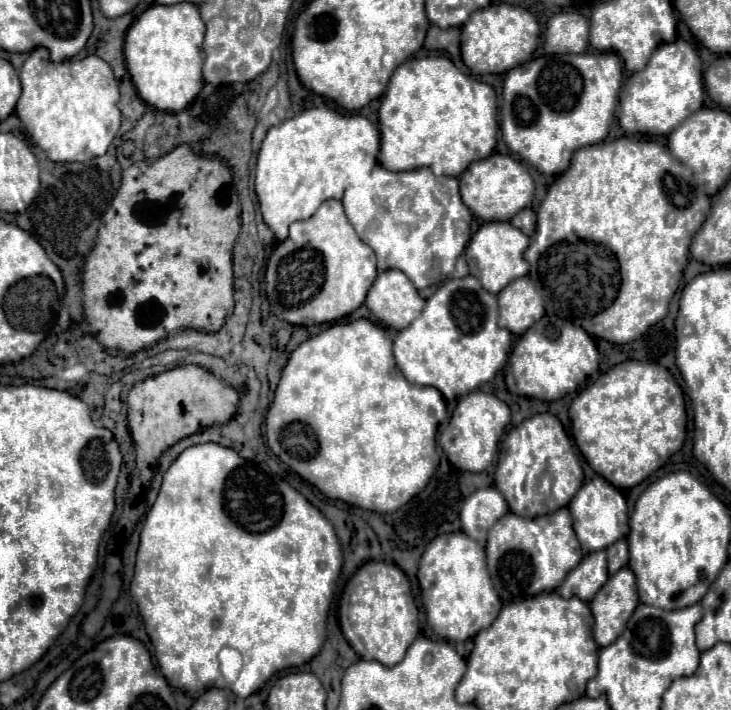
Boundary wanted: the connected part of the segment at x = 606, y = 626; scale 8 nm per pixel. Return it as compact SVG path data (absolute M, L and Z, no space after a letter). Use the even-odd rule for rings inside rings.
M622 568L610 576L604 588L600 588L590 602L594 614L594 638L598 646L608 646L622 634L636 606L636 576L630 568Z

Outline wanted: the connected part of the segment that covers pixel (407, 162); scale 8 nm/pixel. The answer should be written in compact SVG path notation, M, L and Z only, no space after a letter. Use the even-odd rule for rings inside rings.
M428 56L412 58L396 68L390 84L382 96L382 106L378 110L380 122L380 156L378 162L390 172L404 172L428 166L436 176L460 176L468 164L488 158L496 148L498 132L498 106L496 92L492 86L470 78L448 58Z

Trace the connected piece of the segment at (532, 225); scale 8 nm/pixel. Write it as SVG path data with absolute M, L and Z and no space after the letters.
M524 208L524 212L516 214L512 220L510 220L516 228L520 228L526 236L532 236L534 230L536 230L536 214L532 208Z

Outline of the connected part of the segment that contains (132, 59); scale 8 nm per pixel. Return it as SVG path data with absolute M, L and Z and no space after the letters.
M184 2L174 6L154 4L150 6L128 30L124 56L132 82L138 96L162 110L162 112L182 112L202 90L202 42L204 42L204 22L200 18L198 6Z

